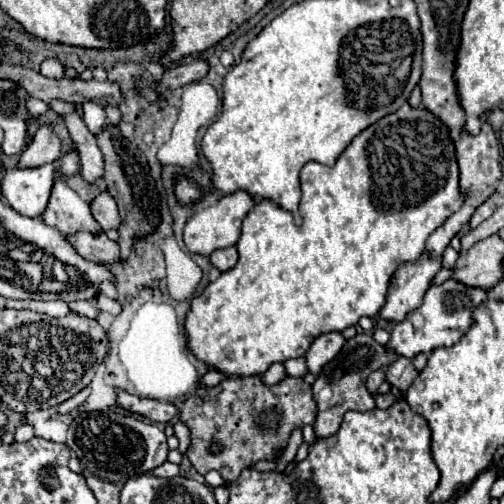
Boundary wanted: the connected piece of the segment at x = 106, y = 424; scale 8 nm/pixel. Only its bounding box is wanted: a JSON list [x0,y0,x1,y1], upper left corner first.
[66,408,168,484]

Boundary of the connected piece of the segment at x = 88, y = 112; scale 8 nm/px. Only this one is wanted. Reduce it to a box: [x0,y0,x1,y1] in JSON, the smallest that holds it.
[82,102,108,134]

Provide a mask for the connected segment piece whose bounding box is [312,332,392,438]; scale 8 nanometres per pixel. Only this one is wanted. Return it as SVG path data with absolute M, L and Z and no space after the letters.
M358 332L354 338L346 340L346 344L338 352L338 356L322 368L316 382L312 384L314 400L318 404L318 416L316 416L316 422L314 422L316 438L328 438L328 436L336 434L340 424L342 424L342 416L348 410L366 412L366 410L374 408L374 396L366 390L364 380L370 376L370 372L374 372L382 366L388 366L390 362L392 362L392 352L388 348L380 346L372 338L372 334Z

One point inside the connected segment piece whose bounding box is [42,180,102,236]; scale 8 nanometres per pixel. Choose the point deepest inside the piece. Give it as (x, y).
(66, 211)

